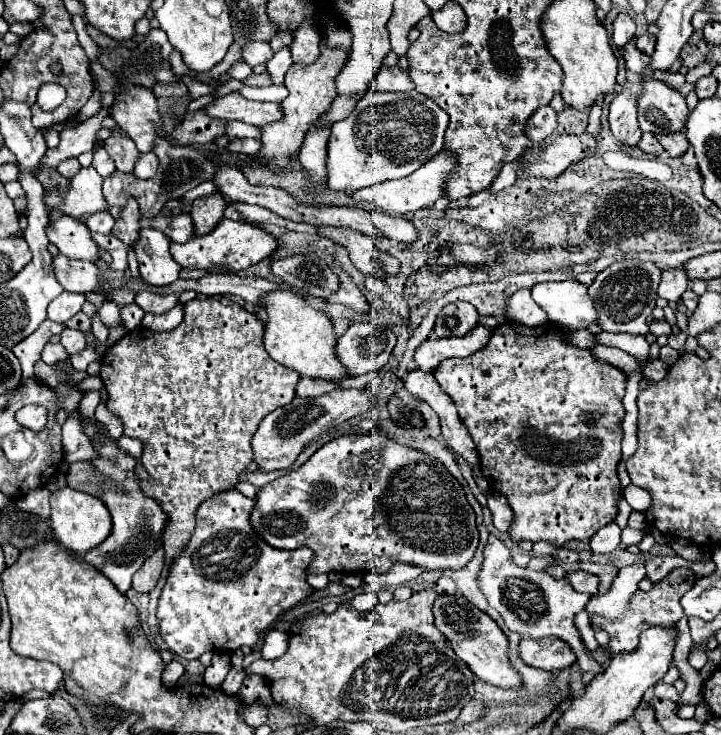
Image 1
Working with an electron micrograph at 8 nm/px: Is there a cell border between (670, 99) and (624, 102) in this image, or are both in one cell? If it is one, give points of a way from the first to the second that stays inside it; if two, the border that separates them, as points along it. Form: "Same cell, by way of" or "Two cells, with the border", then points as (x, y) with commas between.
Two cells, with the border (644, 132), (641, 131), (638, 122), (636, 102), (638, 101), (639, 93), (642, 92), (642, 84), (648, 78)

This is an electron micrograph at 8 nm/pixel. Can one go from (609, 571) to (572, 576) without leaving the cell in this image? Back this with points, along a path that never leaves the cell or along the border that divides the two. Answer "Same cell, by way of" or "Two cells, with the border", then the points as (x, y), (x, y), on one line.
Two cells, with the border (578, 568), (580, 570), (583, 570), (584, 572), (592, 573), (593, 575), (596, 575), (599, 578), (599, 593)

